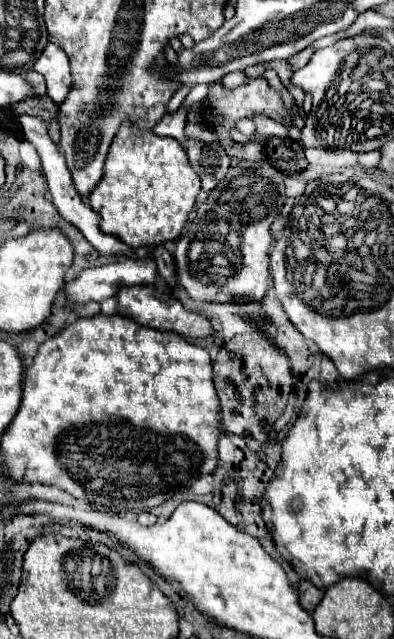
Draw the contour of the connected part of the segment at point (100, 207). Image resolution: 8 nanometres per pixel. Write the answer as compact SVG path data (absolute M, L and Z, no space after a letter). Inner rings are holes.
M125 121L109 146L103 178L91 190L89 204L101 214L103 232L115 234L131 248L159 246L181 236L199 190L201 180L175 138L155 136Z

